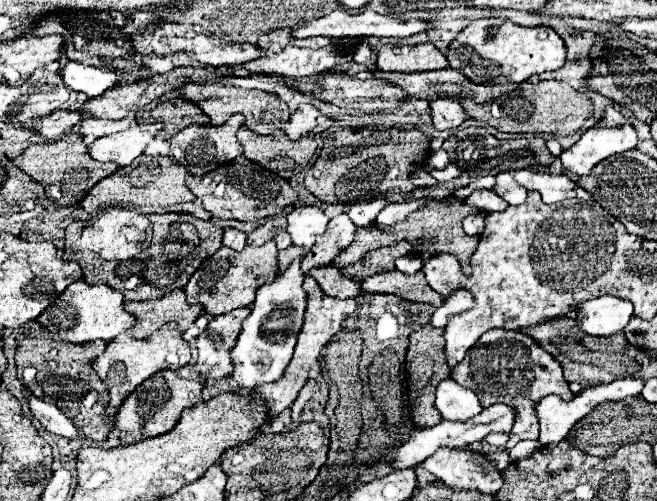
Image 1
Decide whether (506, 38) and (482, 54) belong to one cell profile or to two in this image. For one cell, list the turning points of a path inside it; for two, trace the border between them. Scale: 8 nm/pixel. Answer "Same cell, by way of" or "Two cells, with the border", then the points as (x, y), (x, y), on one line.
Same cell, by way of (494, 47)

